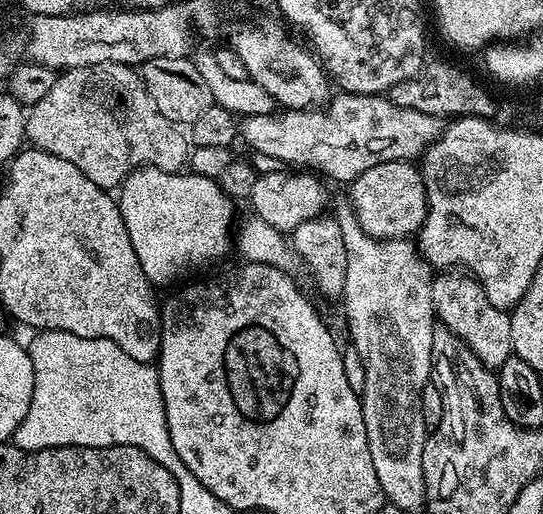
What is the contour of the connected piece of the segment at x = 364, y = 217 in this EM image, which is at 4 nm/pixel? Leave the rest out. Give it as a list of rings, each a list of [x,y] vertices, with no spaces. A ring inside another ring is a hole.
[[[405,159],[385,161],[381,165],[373,165],[373,169],[365,169],[361,177],[349,184],[349,191],[349,202],[361,229],[365,229],[365,233],[375,239],[403,239],[414,236],[427,216],[423,172],[414,162]]]

